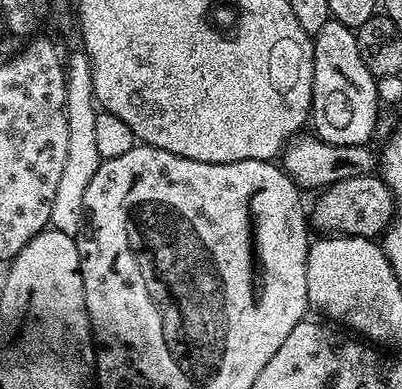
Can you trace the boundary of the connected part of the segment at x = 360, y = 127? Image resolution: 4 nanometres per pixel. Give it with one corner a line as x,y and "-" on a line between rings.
329,18
322,30
314,33
314,86
312,87
312,111
310,128
327,144
338,146
367,145
376,132
376,119
382,105
376,89
377,77
366,70
362,54
358,54
358,42
353,29

